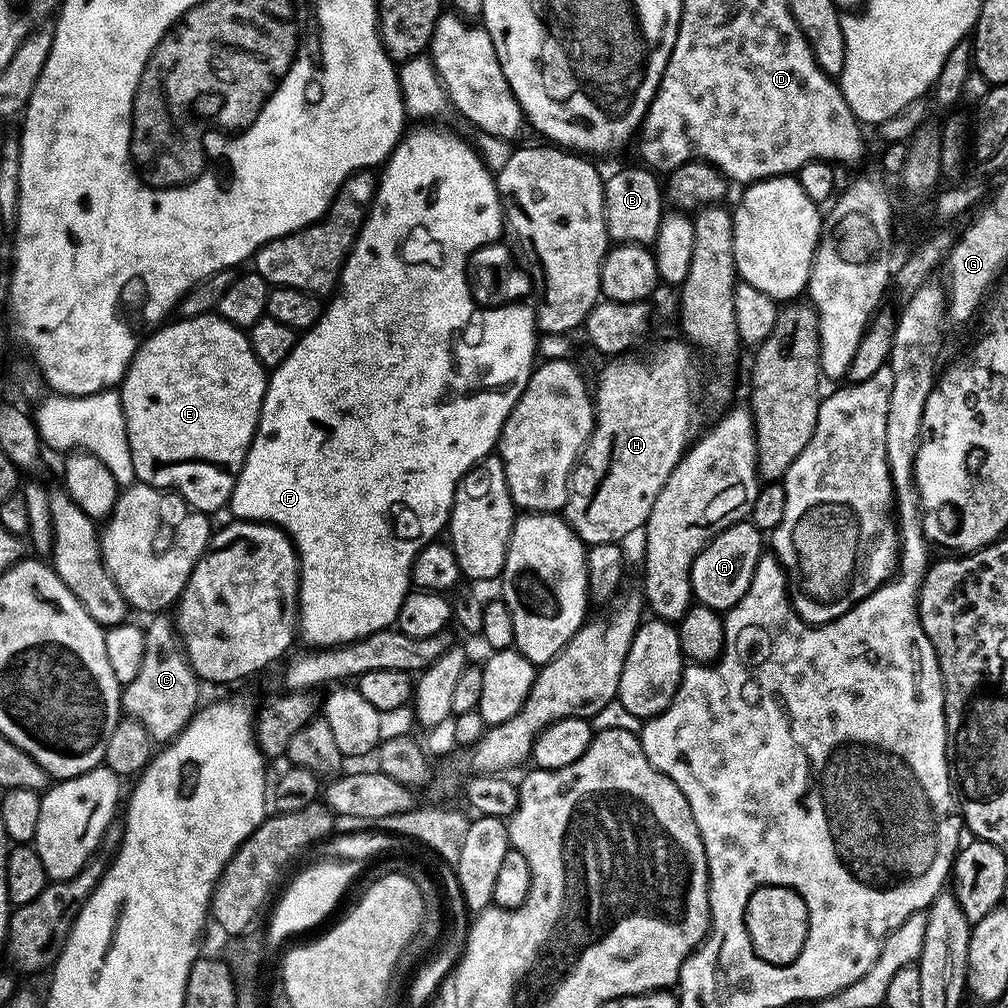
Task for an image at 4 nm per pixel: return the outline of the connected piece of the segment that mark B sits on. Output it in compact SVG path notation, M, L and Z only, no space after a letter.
M647 166L640 168L620 168L604 181L604 221L608 231L608 239L612 244L655 245L658 226L666 211L666 196L662 184L656 181L657 173Z

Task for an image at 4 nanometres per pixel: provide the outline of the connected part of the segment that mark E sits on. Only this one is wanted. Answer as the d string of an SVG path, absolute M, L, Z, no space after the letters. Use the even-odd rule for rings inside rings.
M218 314L185 316L174 320L157 327L155 331L141 339L140 348L129 362L126 374L118 385L122 410L124 411L124 421L126 422L126 434L130 442L130 454L134 458L134 470L139 483L153 484L156 488L171 490L183 496L184 501L191 504L197 512L213 514L212 512L218 511L223 504L225 507L232 499L236 479L242 470L248 448L252 444L256 427L260 421L262 402L268 389L268 376L266 375L266 369L260 365L254 350L250 346L248 333L245 329L234 327L233 324L226 322Z

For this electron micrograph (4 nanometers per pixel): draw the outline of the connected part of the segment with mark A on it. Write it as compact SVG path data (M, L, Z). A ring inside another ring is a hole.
M751 519L739 520L731 524L722 534L718 534L694 558L694 566L690 570L690 586L697 604L705 604L715 612L724 614L733 608L750 590L750 578L754 578L754 566L758 566L762 549L760 549L762 533L755 528Z

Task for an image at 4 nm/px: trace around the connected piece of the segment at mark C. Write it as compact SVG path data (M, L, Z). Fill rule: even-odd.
M156 614L149 620L152 621L143 625L142 666L138 666L138 674L134 674L132 681L123 685L120 706L125 717L140 723L150 740L163 746L192 720L201 703L202 681L190 666L184 645L180 643L180 635L176 633L173 617Z

